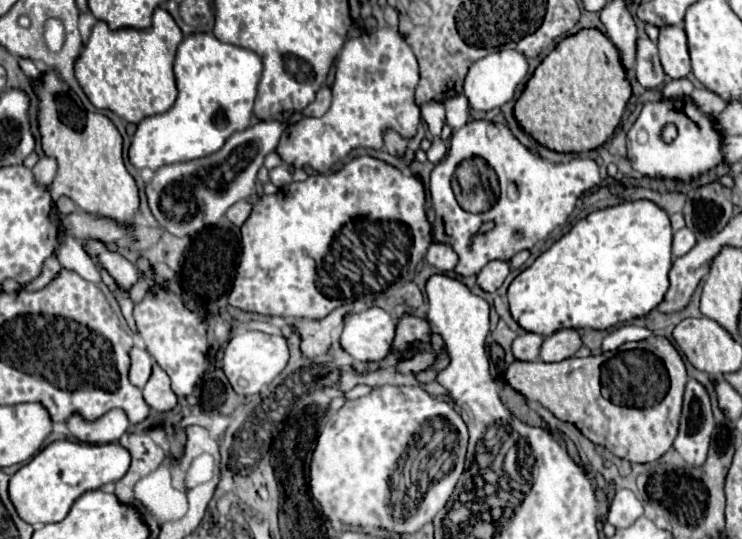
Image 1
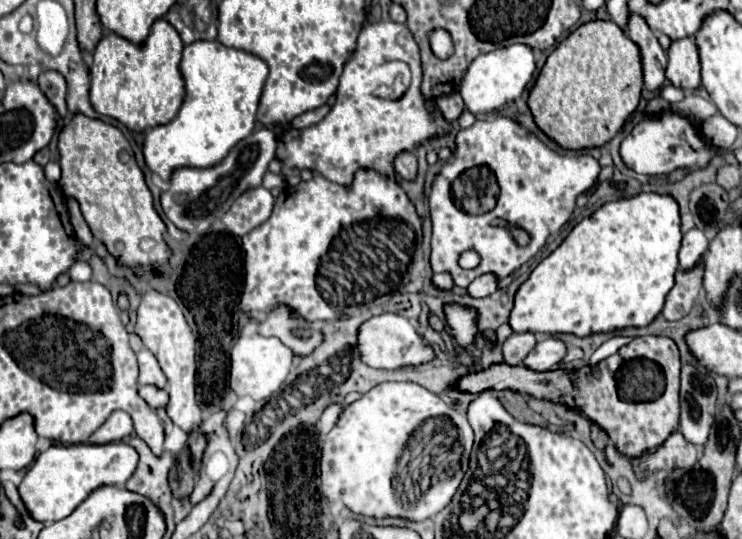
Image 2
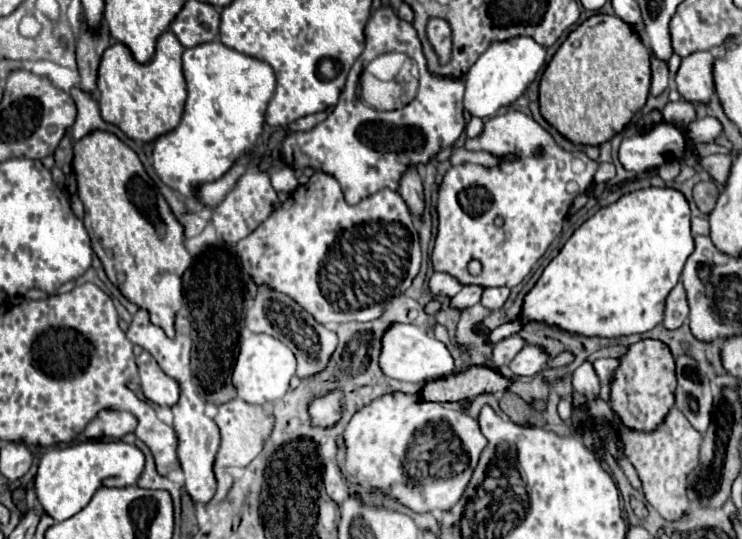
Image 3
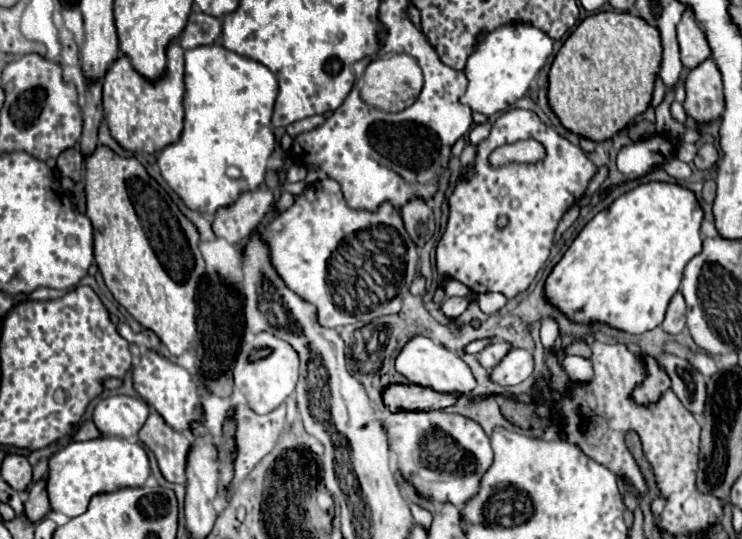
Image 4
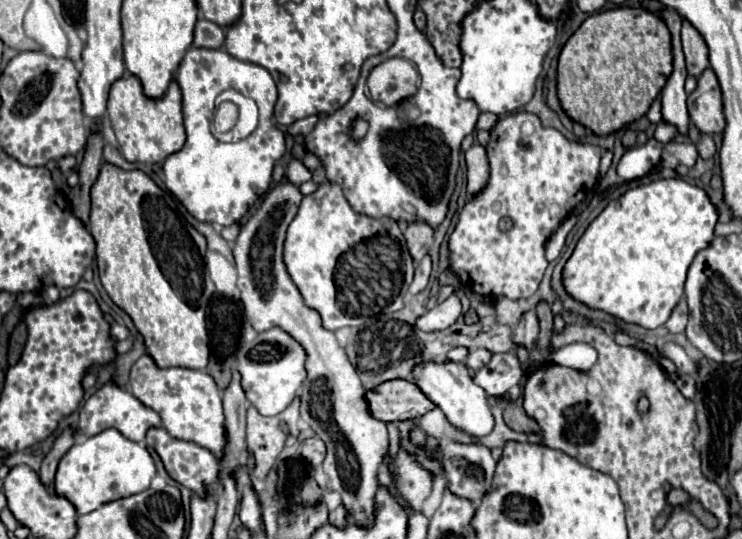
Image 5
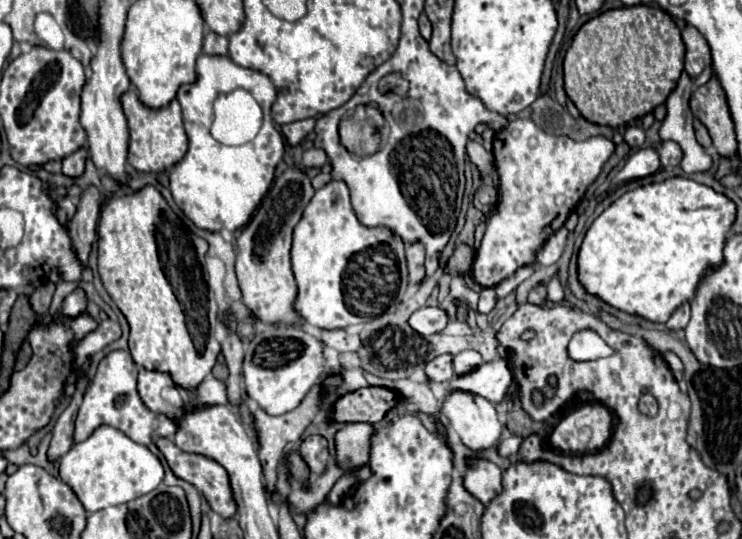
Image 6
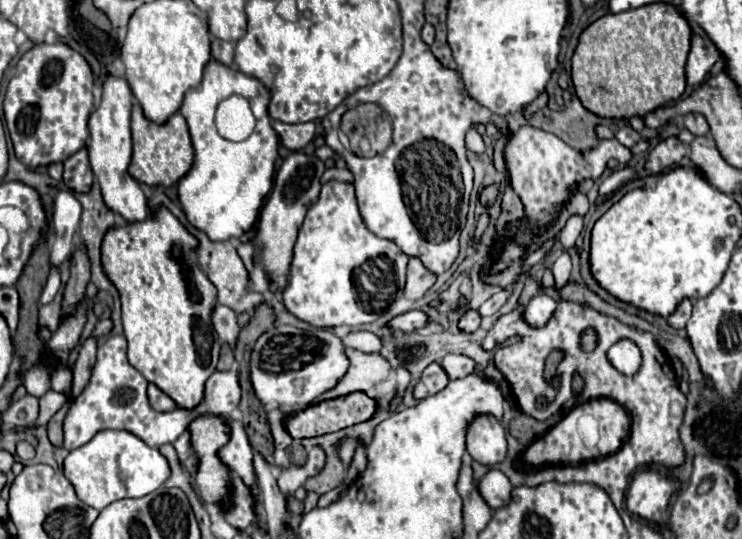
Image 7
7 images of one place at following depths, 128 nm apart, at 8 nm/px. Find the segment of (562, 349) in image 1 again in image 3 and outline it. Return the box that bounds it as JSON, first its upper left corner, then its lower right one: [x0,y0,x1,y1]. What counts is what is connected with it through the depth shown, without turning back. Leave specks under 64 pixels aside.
[510,344,550,376]

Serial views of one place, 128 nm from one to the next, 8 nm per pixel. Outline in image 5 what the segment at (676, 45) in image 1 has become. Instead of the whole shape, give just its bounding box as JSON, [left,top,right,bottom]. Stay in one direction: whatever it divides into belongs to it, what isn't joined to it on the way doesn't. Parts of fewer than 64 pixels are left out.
[688,68,726,134]

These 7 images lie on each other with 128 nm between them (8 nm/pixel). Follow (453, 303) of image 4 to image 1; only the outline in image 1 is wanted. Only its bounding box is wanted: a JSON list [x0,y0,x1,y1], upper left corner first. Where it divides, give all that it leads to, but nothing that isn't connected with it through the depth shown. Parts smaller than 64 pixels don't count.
[478,260,510,292]

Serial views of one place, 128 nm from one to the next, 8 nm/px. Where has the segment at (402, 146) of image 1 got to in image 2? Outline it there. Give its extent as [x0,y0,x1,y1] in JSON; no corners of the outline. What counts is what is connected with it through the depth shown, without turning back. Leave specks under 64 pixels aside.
[394,152,418,180]

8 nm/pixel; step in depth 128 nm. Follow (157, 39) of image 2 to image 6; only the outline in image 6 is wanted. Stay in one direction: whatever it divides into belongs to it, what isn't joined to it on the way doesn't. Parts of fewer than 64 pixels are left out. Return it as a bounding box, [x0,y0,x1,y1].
[120,88,188,172]

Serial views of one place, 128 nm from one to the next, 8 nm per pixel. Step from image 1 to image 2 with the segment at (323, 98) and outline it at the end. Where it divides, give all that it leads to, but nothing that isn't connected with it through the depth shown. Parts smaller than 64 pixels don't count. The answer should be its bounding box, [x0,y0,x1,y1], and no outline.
[292,104,330,130]

